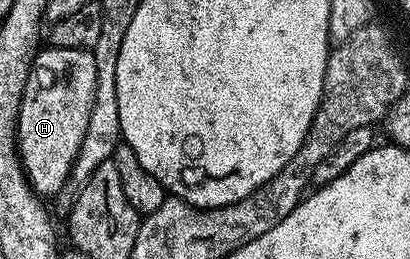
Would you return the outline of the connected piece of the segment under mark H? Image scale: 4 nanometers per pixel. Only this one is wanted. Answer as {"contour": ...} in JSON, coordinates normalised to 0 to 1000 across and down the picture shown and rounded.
{"contour":[[[112,181],[95,201],[73,259],[68,320],[44,417],[44,602],[85,745],[141,745],[173,695],[180,622],[198,544],[215,506],[217,452],[234,367],[234,228],[217,189],[137,189]]]}

